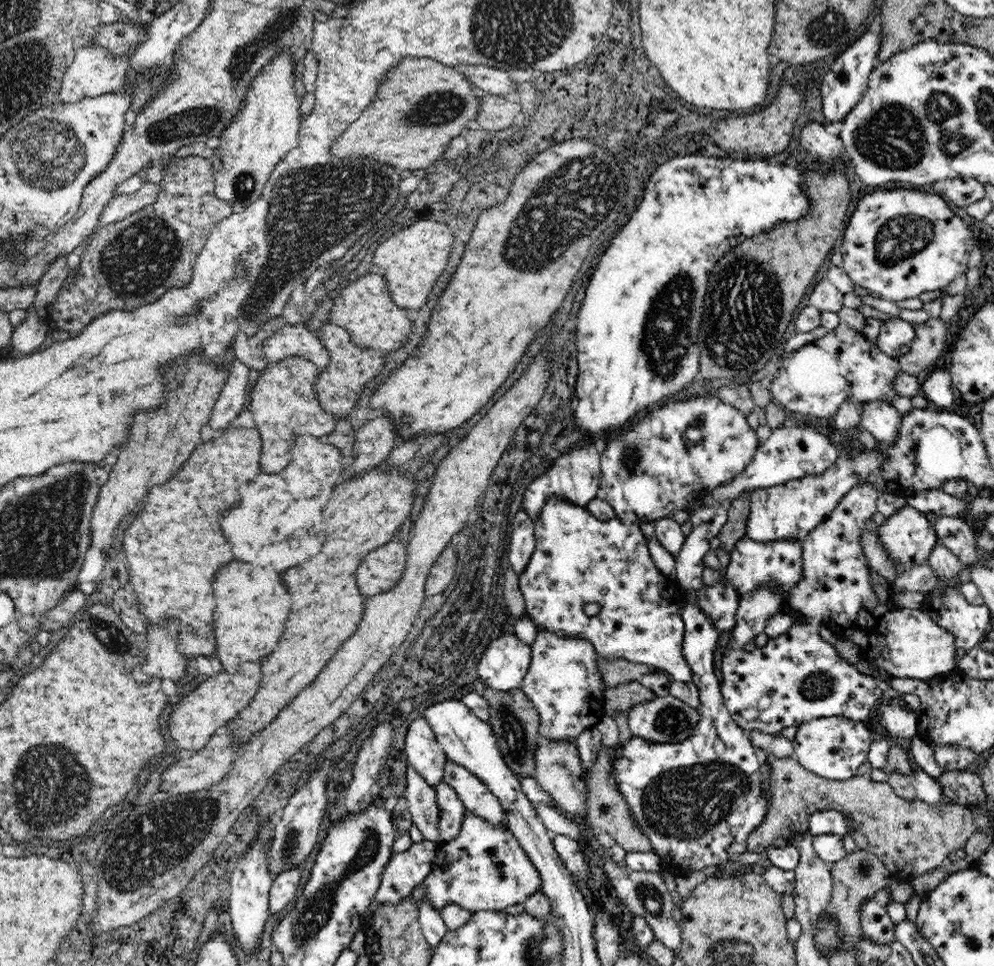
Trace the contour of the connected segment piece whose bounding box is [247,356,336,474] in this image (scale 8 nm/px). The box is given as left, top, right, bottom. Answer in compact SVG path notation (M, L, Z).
M288 356L266 367L248 392L248 406L260 431L260 466L266 474L278 474L292 462L296 440L304 435L318 437L330 434L336 426L336 416L326 412L316 399L314 380L319 368L310 360Z

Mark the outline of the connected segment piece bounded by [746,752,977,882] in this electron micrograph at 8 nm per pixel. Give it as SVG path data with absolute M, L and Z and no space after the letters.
M767 752L759 753L759 755L761 760L771 768L769 778L770 805L768 805L762 824L756 826L756 830L752 830L752 833L747 836L747 850L750 852L764 854L765 848L772 845L776 838L784 836L791 839L798 834L808 832L808 820L812 814L834 809L854 820L854 823L858 825L858 831L864 834L868 840L867 850L875 854L886 865L892 874L892 879L909 882L928 870L938 868L944 861L948 860L948 856L952 852L965 848L971 834L977 830L972 811L964 805L950 806L941 802L928 804L918 798L906 800L894 792L889 782L874 782L870 777L856 775L844 781L830 780L806 770L794 756L778 758Z

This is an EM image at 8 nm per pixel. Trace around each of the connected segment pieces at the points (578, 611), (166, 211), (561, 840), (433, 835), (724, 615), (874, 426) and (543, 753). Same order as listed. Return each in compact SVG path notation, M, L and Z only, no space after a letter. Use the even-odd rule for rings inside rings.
M550 498L550 500L546 500L546 504L544 504L534 528L536 547L529 564L519 576L519 588L524 596L525 615L534 622L538 629L544 629L556 635L564 635L564 637L584 638L594 647L595 653L606 660L620 660L620 658L623 658L630 662L653 666L680 682L692 681L692 669L688 666L682 652L684 632L686 632L686 626L682 619L684 594L680 591L676 578L666 577L656 567L648 549L647 539L638 524L626 523L618 518L604 522L592 516L585 507L576 506L563 498ZM586 603L600 605L598 616L587 616L583 609Z
M198 155L189 156L166 170L160 180L160 194L154 204L118 222L102 225L80 256L77 275L69 274L62 283L58 298L47 315L46 323L54 330L65 330L72 336L84 330L96 317L111 310L131 311L140 305L156 302L168 289L187 285L210 230L232 214L232 206L216 198L213 161Z
M562 834L552 835L555 852L568 867L568 870L580 880L588 880L592 876L592 868L586 862L586 855L582 851L580 843L573 841L569 836Z
M408 765L406 771L407 785L403 796L415 824L424 839L435 841L439 835L440 809L434 786L430 786L425 778Z
M722 578L715 586L703 586L697 593L697 600L720 634L734 630L740 598L730 581Z
M882 400L866 402L860 407L860 427L870 431L883 444L894 444L902 426L902 414Z
M539 741L534 754L534 778L540 783L540 787L556 800L566 812L578 815L587 822L588 786L583 778L583 766L578 756L578 749L573 742L549 742Z

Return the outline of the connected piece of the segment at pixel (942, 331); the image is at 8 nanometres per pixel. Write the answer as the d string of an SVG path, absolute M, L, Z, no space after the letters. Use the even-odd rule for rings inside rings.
M927 317L923 323L911 325L915 336L910 342L909 351L900 355L899 363L902 371L915 377L922 377L941 359L945 358L950 340L946 337L946 330L951 322L943 322L940 317Z

